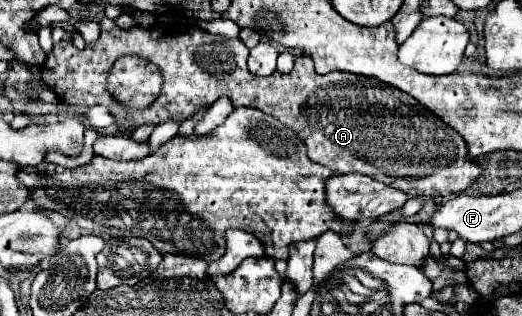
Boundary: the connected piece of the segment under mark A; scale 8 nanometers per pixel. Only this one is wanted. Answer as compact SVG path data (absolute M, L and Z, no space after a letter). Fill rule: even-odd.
M104 18L104 26L100 30L100 38L92 44L86 44L84 50L78 50L70 40L60 40L50 50L44 66L42 66L42 78L44 82L56 92L58 100L70 106L106 106L112 116L120 118L116 120L116 126L120 132L128 134L136 130L142 124L162 124L168 120L184 122L192 118L200 108L212 106L218 98L226 96L234 108L246 106L246 108L260 108L264 114L270 114L278 118L284 126L294 130L298 138L308 148L308 158L316 164L324 164L336 174L350 174L360 172L366 176L372 176L378 182L384 182L388 186L396 186L404 190L408 196L448 196L456 192L464 192L472 186L474 180L480 178L480 166L470 160L468 148L464 138L452 130L448 124L444 124L436 114L430 116L430 110L424 108L418 100L408 96L406 92L392 88L380 80L358 76L350 72L330 72L326 76L318 76L314 72L314 64L308 56L298 56L294 70L290 74L272 74L268 78L256 78L246 68L246 54L248 48L240 38L228 40L222 36L212 36L206 30L200 28L186 28L178 30L176 26L182 24L156 24L152 30L140 30L140 26L132 26L128 30L116 26L114 20ZM122 54L136 54L142 58L148 58L150 62L160 66L162 78L164 78L164 90L160 98L148 108L148 110L124 110L108 92L106 92L106 76L112 66L112 60L120 58Z

